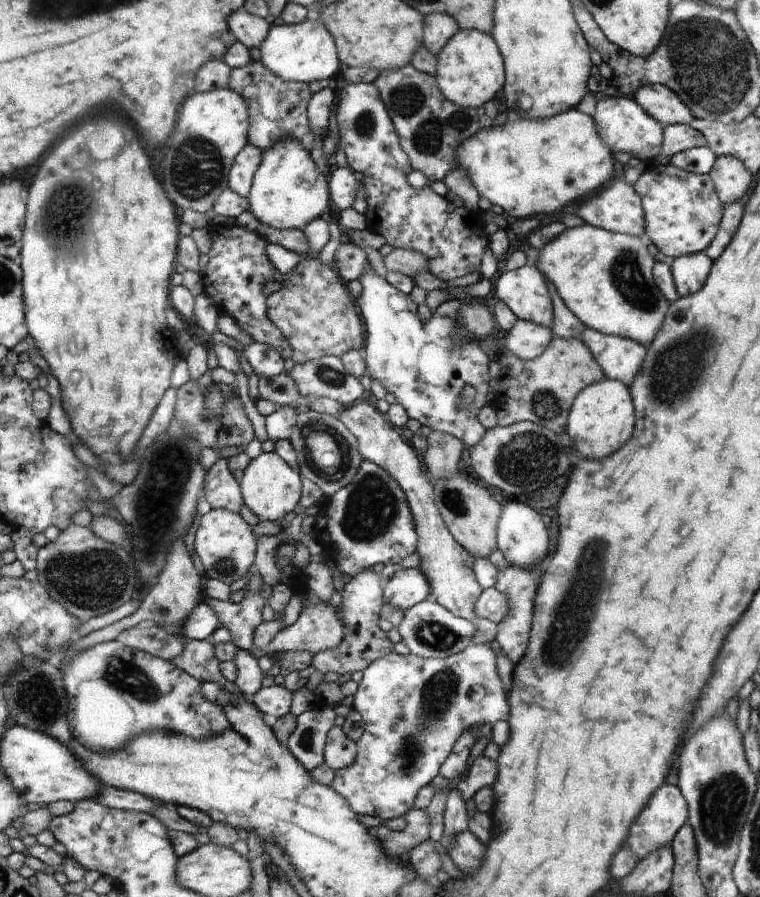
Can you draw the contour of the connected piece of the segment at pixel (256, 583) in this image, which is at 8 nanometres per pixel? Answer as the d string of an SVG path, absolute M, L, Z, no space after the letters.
M253 574L244 588L247 590L245 598L239 603L203 597L214 612L217 612L221 620L220 626L226 627L230 631L231 642L236 647L247 651L255 646L254 632L262 624L262 608L268 603L268 600L264 599L259 592L262 584L261 576Z

